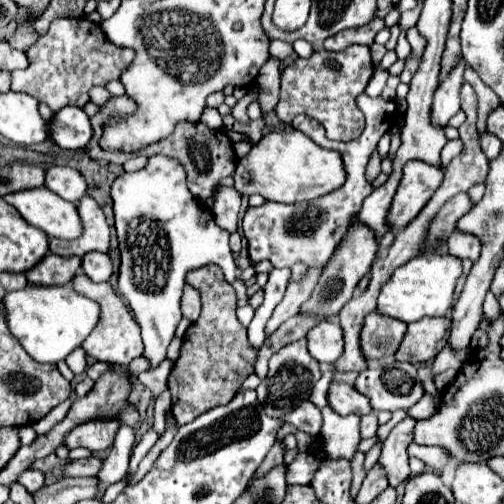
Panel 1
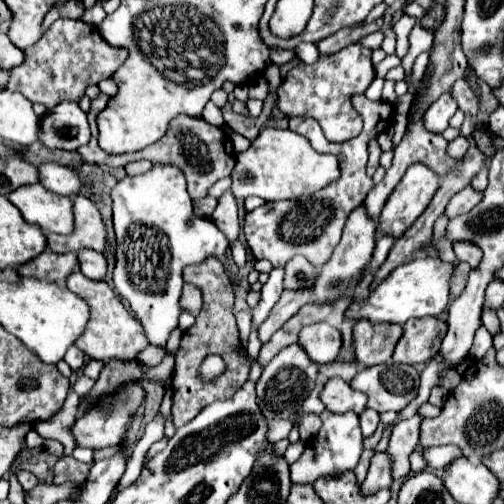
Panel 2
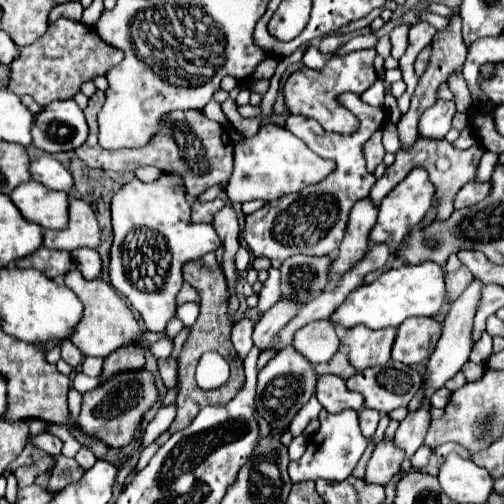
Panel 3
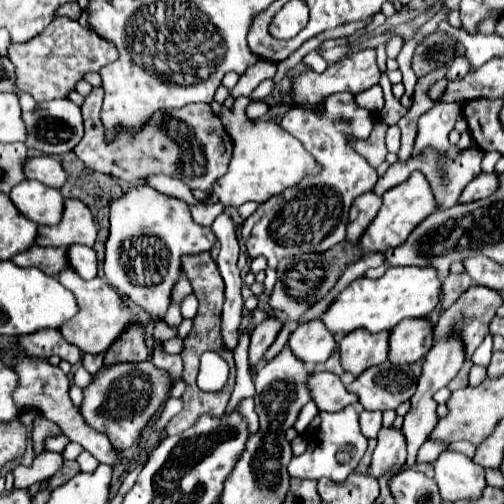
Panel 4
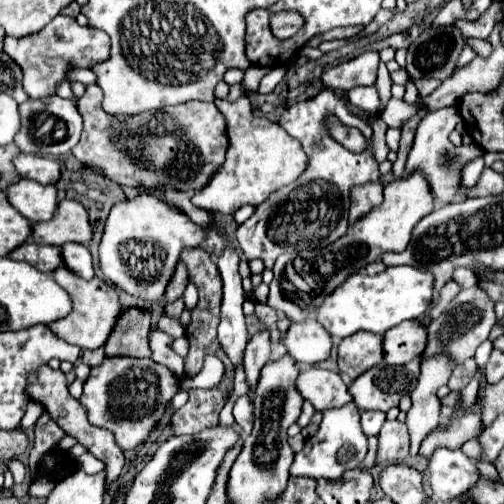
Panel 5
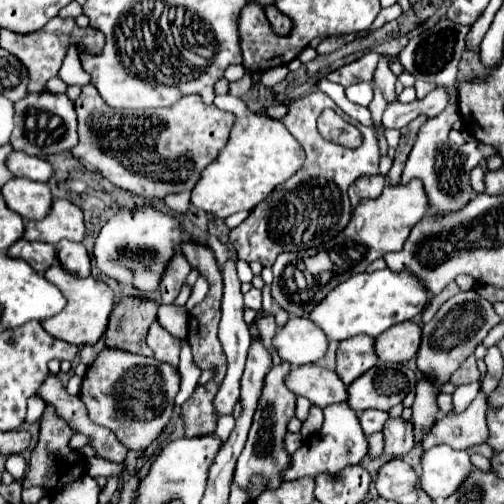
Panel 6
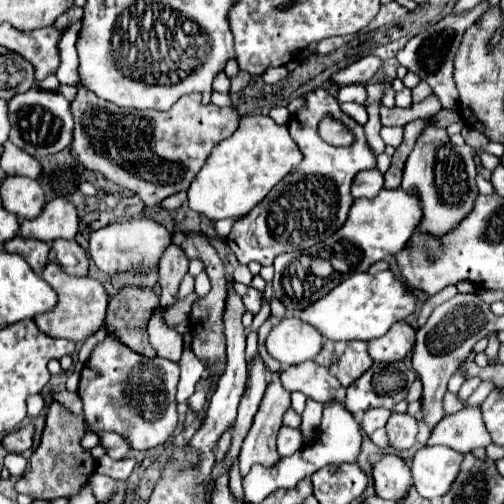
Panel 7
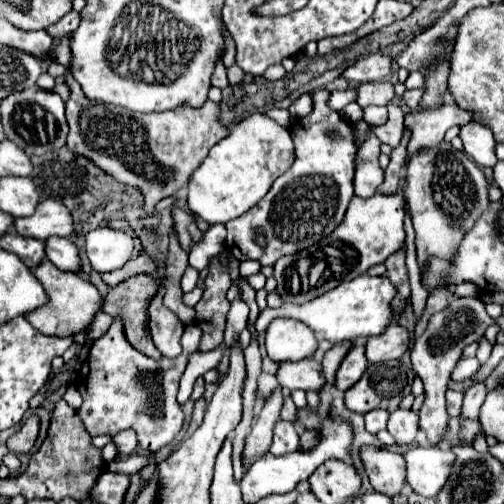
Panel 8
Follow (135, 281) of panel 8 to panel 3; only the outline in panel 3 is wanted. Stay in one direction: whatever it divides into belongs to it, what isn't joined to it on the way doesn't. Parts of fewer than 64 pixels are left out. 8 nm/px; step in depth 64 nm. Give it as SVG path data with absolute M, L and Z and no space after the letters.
M128 344L128 348L118 348L116 352L112 352L112 356L108 356L104 360L102 380L110 378L122 370L138 370L144 366L144 362L146 362L144 352L138 344Z

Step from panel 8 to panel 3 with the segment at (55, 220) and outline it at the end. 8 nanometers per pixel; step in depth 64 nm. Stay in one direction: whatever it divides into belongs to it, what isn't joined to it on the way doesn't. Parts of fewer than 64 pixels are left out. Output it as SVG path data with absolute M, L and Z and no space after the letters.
M70 198L68 208L68 228L64 230L44 230L44 246L52 250L74 250L80 246L98 248L100 244L100 226L90 204L78 198Z

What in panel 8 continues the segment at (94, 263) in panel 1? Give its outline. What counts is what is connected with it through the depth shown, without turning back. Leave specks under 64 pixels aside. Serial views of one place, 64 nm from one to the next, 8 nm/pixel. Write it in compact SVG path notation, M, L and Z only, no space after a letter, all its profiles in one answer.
M52 236L46 242L46 258L60 270L70 270L70 272L78 272L80 270L78 248L68 238Z

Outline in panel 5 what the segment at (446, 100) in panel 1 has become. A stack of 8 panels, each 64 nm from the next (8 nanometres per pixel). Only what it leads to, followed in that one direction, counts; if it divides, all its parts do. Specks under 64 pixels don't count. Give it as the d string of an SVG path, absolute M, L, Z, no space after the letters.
M446 106L446 108L440 108L436 112L428 112L418 124L414 146L408 154L408 162L406 162L406 168L404 168L404 174L402 174L404 180L406 180L414 172L420 172L428 180L432 194L444 204L452 204L452 202L466 198L468 188L464 188L460 184L460 172L464 170L464 164L468 164L468 160L474 160L476 156L484 156L484 150L478 144L454 146L448 140L450 132L454 130L454 126L458 122L460 122L460 114L458 114L456 106Z

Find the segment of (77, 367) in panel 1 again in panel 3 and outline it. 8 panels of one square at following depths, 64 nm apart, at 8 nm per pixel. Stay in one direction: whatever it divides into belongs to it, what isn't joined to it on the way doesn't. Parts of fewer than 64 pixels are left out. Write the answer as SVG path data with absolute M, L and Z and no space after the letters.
M64 340L64 344L60 344L60 352L70 366L78 366L82 362L82 352L70 340Z

